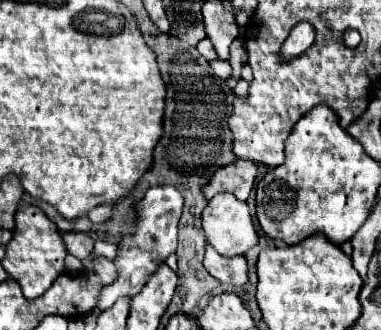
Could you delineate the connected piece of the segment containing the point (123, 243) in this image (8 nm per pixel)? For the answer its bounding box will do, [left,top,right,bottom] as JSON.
[98,186,184,310]

